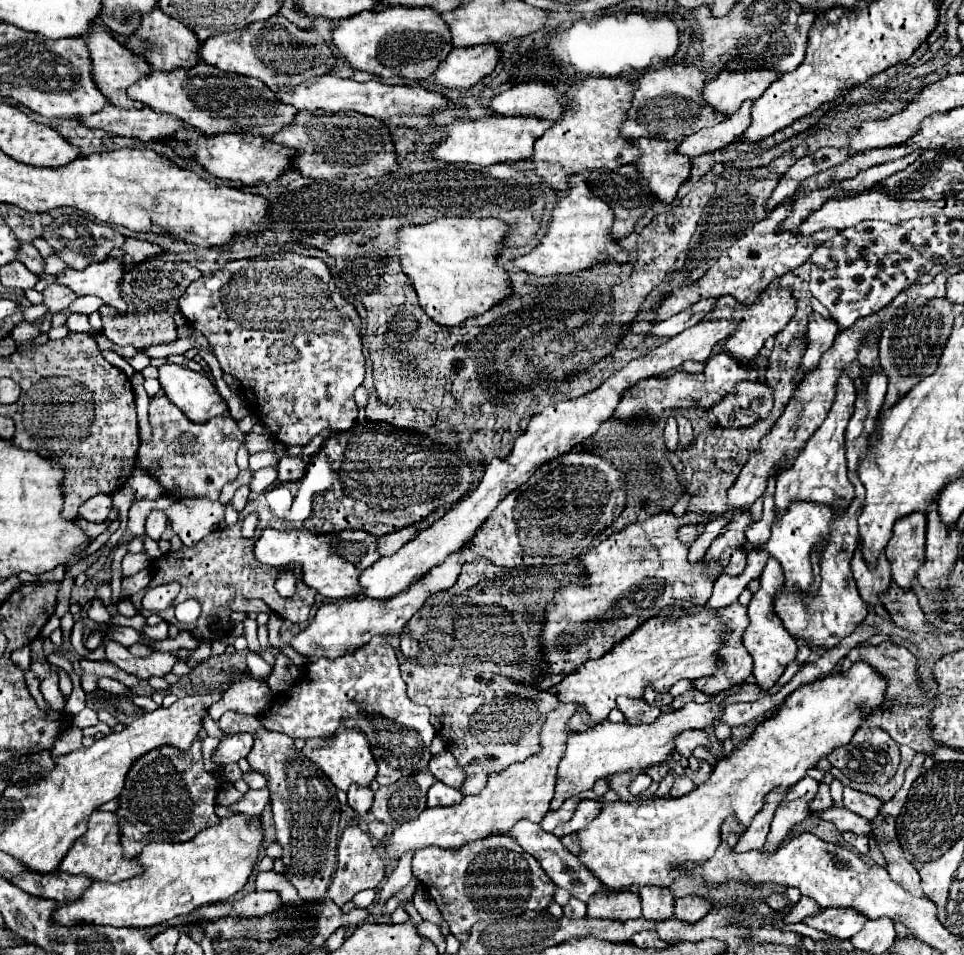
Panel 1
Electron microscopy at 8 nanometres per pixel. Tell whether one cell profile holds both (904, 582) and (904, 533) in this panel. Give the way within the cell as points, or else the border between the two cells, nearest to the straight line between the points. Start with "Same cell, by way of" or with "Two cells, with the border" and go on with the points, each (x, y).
Same cell, by way of (900, 578)

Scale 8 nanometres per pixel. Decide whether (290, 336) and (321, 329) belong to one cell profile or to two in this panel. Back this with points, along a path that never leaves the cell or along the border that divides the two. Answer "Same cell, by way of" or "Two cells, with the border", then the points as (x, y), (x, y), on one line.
Same cell, by way of (295, 329)

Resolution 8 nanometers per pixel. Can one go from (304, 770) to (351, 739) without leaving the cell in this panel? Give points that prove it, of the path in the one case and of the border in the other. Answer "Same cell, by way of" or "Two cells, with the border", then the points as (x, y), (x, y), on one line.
Two cells, with the border (301, 751), (327, 775), (327, 778), (331, 780), (338, 791)

